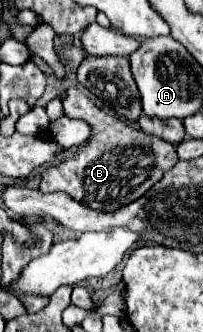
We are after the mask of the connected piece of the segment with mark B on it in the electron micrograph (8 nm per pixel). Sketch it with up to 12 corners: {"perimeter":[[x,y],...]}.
{"perimeter":[[68,88],[66,116],[92,126],[42,170],[98,212],[140,198],[178,162],[172,144]]}

